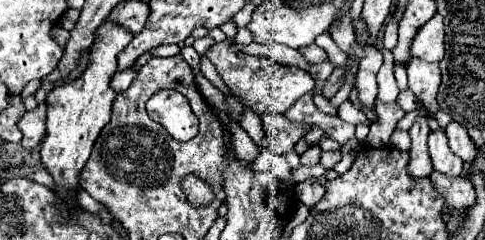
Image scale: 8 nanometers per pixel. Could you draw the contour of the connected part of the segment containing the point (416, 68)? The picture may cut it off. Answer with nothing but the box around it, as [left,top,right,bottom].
[407,57,441,115]

